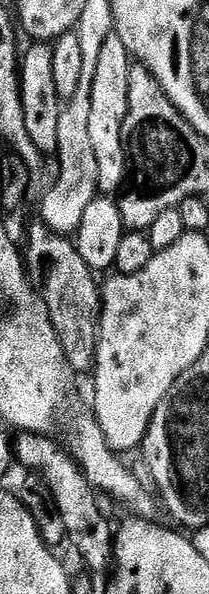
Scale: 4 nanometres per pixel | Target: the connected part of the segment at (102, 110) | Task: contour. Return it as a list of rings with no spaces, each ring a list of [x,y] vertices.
[[[115,33],[106,37],[98,56],[94,85],[90,89],[90,141],[94,145],[94,158],[98,161],[96,186],[99,194],[109,197],[115,196],[125,186],[130,174],[128,155],[122,145],[122,125],[130,105],[130,69],[133,65],[134,60],[119,37]]]

